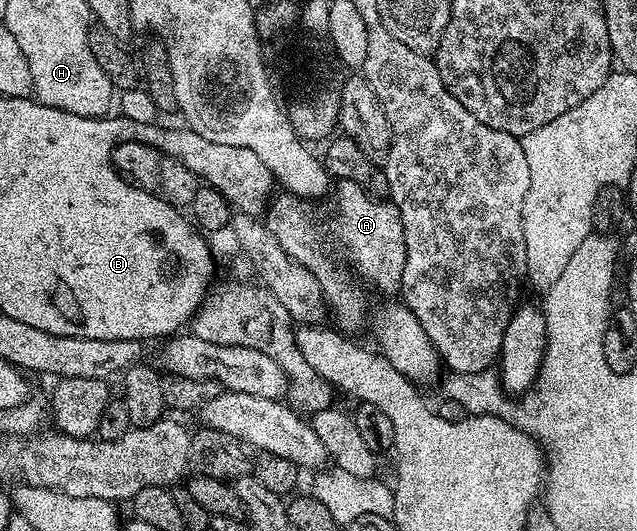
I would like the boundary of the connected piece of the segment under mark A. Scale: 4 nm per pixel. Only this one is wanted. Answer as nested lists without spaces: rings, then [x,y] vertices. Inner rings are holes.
[[[341,180],[335,188],[340,240],[357,274],[369,280],[380,292],[399,293],[402,270],[406,266],[406,236],[402,230],[400,211],[394,207],[391,199],[376,199],[358,182]]]

